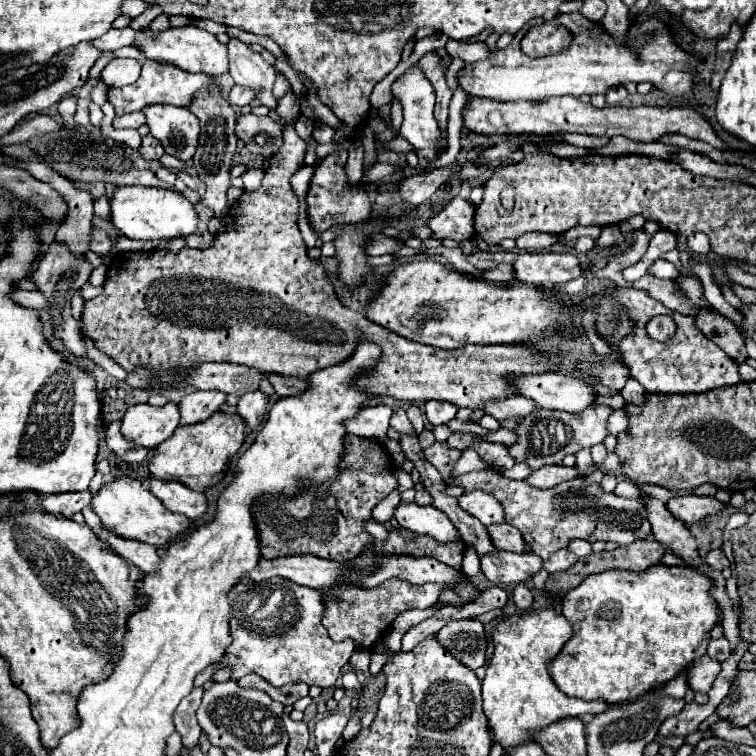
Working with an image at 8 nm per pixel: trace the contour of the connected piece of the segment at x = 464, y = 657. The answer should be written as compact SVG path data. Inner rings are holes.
M461 619L447 623L437 635L439 643L451 651L463 665L469 669L479 669L485 665L485 649L487 649L487 639L485 639L485 625L477 619Z

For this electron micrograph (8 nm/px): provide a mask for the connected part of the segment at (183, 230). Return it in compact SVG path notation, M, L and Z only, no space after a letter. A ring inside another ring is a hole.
M119 187L111 197L111 221L129 239L161 241L197 233L199 215L195 205L177 191L157 187Z

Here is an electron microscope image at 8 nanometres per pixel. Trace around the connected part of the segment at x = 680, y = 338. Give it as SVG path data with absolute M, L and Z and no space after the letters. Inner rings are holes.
M617 287L611 293L611 299L619 303L623 309L629 309L627 313L633 313L633 331L625 335L621 341L615 341L615 347L619 355L623 355L623 361L627 363L631 375L645 387L647 393L653 395L669 395L669 393L703 393L709 389L735 385L741 381L737 373L737 363L723 353L723 349L715 347L711 339L701 335L701 331L695 327L695 317L681 315L677 311L667 309L661 301L653 299L647 291L639 289L621 289ZM655 315L669 315L675 325L677 333L673 339L659 343L645 333L645 325Z

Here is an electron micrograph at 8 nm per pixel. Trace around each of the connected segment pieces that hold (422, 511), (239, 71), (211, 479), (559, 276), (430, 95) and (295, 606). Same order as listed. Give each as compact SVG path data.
M401 503L395 511L395 519L401 527L431 535L439 543L453 543L459 539L459 529L443 511L433 505L421 507L417 503Z
M229 39L229 73L237 85L251 87L257 99L269 109L277 107L277 99L271 95L275 83L275 67L269 65L259 53L251 51L239 39Z
M215 413L203 423L177 427L175 433L155 447L149 461L149 471L157 479L175 479L193 491L205 491L215 485L227 471L231 457L241 449L245 439L245 423L237 413Z
M521 253L513 263L515 277L535 285L561 285L585 273L573 253Z
M413 65L393 83L393 95L399 97L401 103L403 103L403 125L401 125L399 135L413 145L413 149L419 157L419 167L427 169L445 151L445 143L443 143L443 137L441 137L441 131L439 131L439 123L433 115L435 91L433 91L431 83L427 81L427 77L423 75L423 71Z
M269 579L263 583L241 581L235 585L229 597L233 643L223 657L233 667L233 679L255 671L275 687L287 683L333 687L341 667L355 651L355 643L351 639L335 643L321 625L327 595L327 591L309 589L289 579Z

